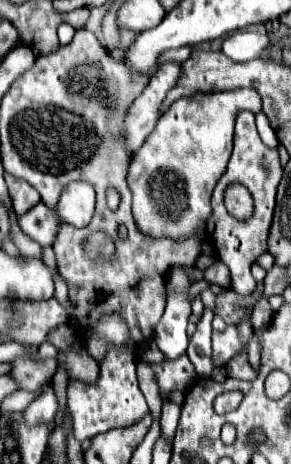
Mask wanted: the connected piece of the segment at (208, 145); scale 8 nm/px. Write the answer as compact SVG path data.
M235 89L235 91L215 91L195 97L183 97L169 105L161 115L153 133L145 139L139 153L133 155L127 169L127 185L133 195L133 217L141 233L159 239L185 239L197 233L205 233L207 219L211 215L211 193L227 167L231 145L233 145L233 119L237 111L263 111L261 95L255 89Z

